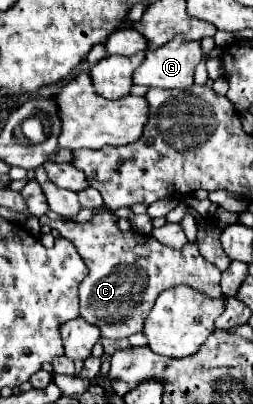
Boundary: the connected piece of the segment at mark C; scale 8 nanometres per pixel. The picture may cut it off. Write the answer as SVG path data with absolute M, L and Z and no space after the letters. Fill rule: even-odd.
M95 209L97 215L87 223L63 221L39 217L41 225L57 229L65 239L69 239L79 255L83 257L89 273L79 287L81 297L81 317L101 329L101 337L125 339L133 333L143 331L147 313L151 311L155 299L177 285L195 287L211 297L221 295L221 271L205 261L195 243L187 243L181 251L161 245L151 235L137 235L135 231L119 231L117 217L109 209Z

